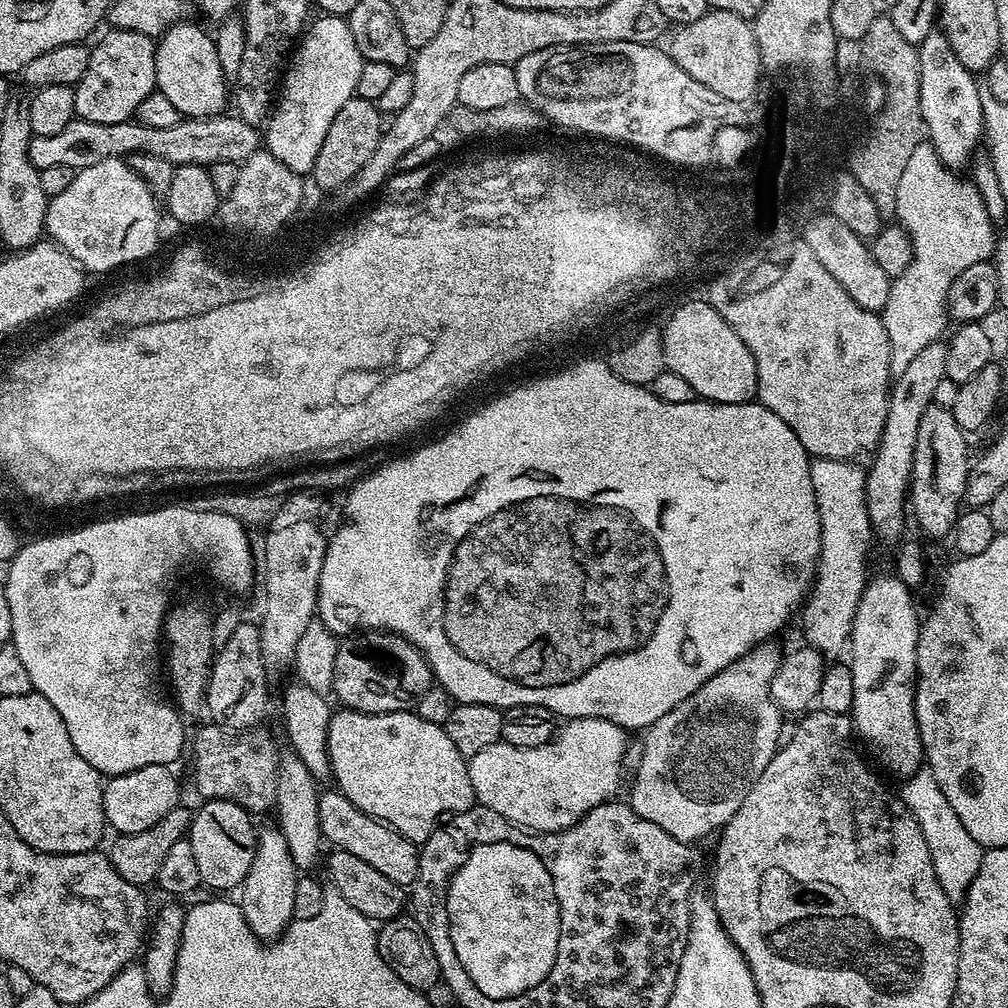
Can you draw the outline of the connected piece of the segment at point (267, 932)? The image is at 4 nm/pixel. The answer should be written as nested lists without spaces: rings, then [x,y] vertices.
[[[272,826],[256,837],[254,862],[250,862],[250,874],[241,882],[238,889],[238,903],[246,922],[259,940],[271,942],[281,936],[294,919],[294,886],[298,870],[294,858],[290,856],[290,846],[280,832]]]

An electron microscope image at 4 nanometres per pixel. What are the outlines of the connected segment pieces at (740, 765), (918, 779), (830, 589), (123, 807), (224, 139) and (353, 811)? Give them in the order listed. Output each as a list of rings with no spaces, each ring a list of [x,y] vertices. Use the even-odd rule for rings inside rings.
[[[776,642],[757,644],[742,658],[738,658],[733,664],[726,666],[718,674],[714,674],[714,678],[710,678],[697,692],[690,694],[690,698],[686,698],[681,704],[674,706],[674,710],[670,710],[670,714],[662,714],[662,718],[658,718],[658,722],[654,722],[646,729],[643,733],[644,745],[640,748],[640,765],[636,768],[636,781],[632,784],[632,797],[630,797],[631,806],[639,816],[646,818],[646,822],[654,822],[654,826],[662,826],[662,830],[666,830],[666,834],[678,838],[683,844],[698,842],[696,840],[710,832],[717,833],[723,829],[730,818],[734,818],[738,806],[742,806],[742,798],[746,798],[750,786],[754,786],[754,782],[758,782],[762,770],[766,770],[766,766],[770,766],[770,758],[774,758],[776,749],[782,743],[782,735],[780,736],[782,713],[776,703],[772,701],[770,694],[770,682],[774,682],[774,674],[778,670],[781,659],[782,651],[780,652]]]
[[[921,766],[901,784],[904,785],[898,788],[898,795],[910,814],[914,814],[922,830],[922,838],[926,838],[926,850],[930,850],[930,862],[946,898],[953,902],[963,901],[970,890],[970,882],[974,882],[974,874],[978,874],[978,866],[982,866],[986,850],[978,842],[974,842],[974,838],[970,838],[966,826],[962,826],[962,822],[958,820],[958,814],[954,814],[950,802],[946,802],[946,794],[942,794],[938,778],[934,778],[927,766]]]
[[[812,460],[810,482],[814,482],[814,498],[818,502],[818,518],[822,526],[822,546],[816,563],[816,579],[808,599],[802,606],[800,624],[804,627],[803,643],[817,648],[826,658],[836,658],[840,651],[849,647],[854,626],[854,614],[870,579],[868,572],[868,551],[872,548],[874,533],[870,514],[866,506],[866,472],[859,468],[856,460]]]
[[[142,766],[142,770],[130,770],[121,776],[113,776],[104,785],[104,819],[109,829],[116,834],[138,834],[150,830],[154,822],[170,814],[181,803],[180,788],[176,785],[176,776],[171,767]]]
[[[235,114],[182,118],[174,126],[166,126],[163,130],[146,126],[135,119],[123,120],[117,124],[103,124],[77,118],[70,121],[59,134],[33,136],[28,144],[28,157],[32,165],[38,169],[46,166],[70,166],[79,170],[86,166],[94,166],[98,162],[106,162],[106,158],[127,158],[135,152],[154,154],[154,158],[166,158],[166,162],[174,166],[211,166],[218,162],[234,162],[239,166],[254,155],[261,144],[261,133]]]
[[[339,790],[321,791],[318,802],[318,822],[320,835],[325,841],[332,843],[335,850],[346,850],[346,854],[354,854],[362,858],[374,870],[380,871],[390,882],[398,882],[402,886],[411,886],[416,883],[420,869],[420,848],[410,838],[398,834],[388,824],[376,820],[370,814],[358,810],[350,802],[350,798],[343,796]]]

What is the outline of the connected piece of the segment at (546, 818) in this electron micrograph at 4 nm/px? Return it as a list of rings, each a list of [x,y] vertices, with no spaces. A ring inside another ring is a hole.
[[[602,718],[569,719],[550,742],[533,748],[510,746],[503,742],[486,746],[478,754],[467,757],[470,786],[476,795],[476,804],[502,814],[517,828],[530,832],[561,832],[574,826],[594,806],[604,804],[617,795],[620,775],[624,772],[624,751],[628,748],[625,729]]]

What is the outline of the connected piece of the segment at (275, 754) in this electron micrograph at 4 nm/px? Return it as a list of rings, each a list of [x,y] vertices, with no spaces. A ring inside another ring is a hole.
[[[211,722],[205,723],[205,728],[200,728],[196,732],[196,737],[191,737],[190,752],[192,748],[192,768],[196,771],[196,788],[201,792],[201,797],[204,800],[229,800],[238,806],[242,806],[250,814],[257,814],[256,812],[264,812],[275,809],[276,806],[276,791],[278,790],[278,762],[280,761],[281,749],[276,748],[276,740],[270,733],[264,729],[264,726],[257,726],[255,728],[243,728],[242,730],[234,730],[233,728],[223,728],[221,724],[214,724]]]

